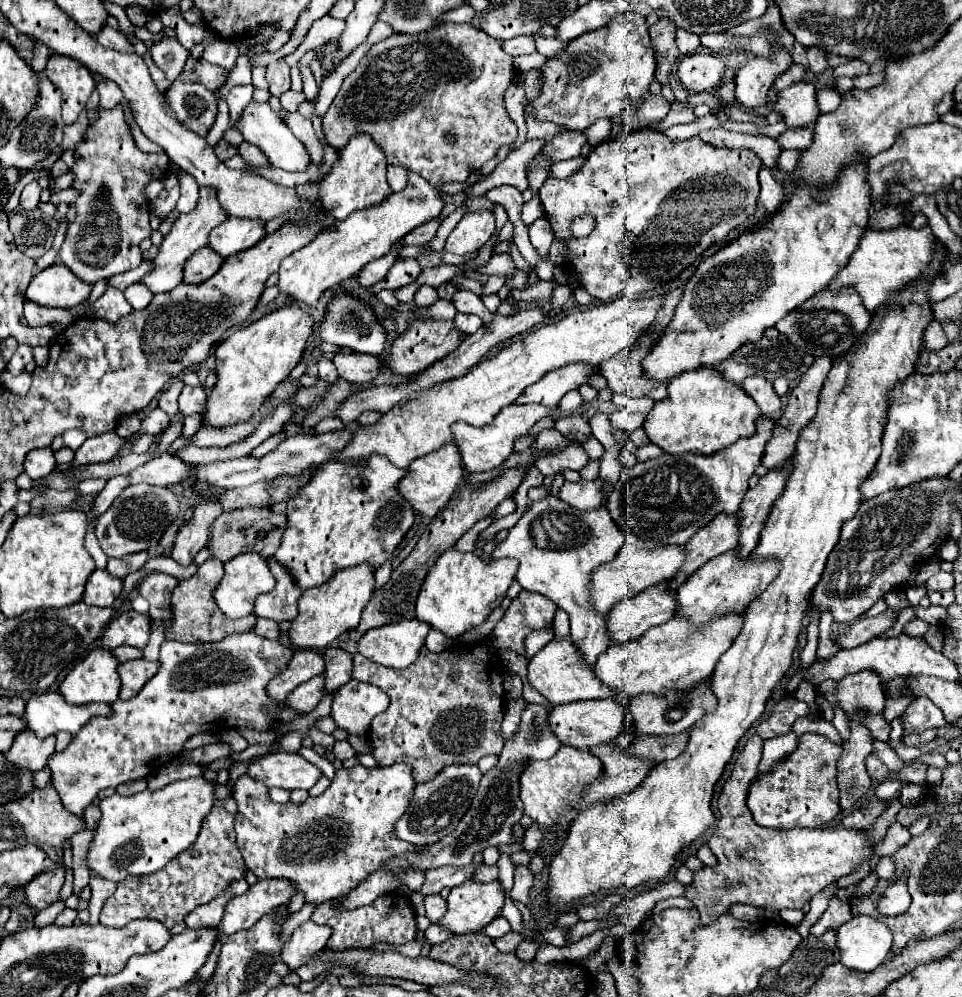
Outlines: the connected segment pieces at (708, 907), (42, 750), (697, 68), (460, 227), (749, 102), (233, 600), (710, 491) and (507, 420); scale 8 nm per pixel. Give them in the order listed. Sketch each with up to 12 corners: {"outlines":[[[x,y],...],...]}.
{"outlines":[[[748,739],[718,797],[718,863],[684,889],[702,923],[734,903],[802,909],[872,849],[858,829],[766,829]],[[20,731],[6,761],[40,771],[54,753],[56,737]],[[708,51],[688,55],[678,79],[688,91],[708,91],[724,77],[724,63]],[[466,213],[444,251],[470,255],[494,233],[494,213]],[[766,25],[768,57],[738,71],[736,101],[766,105],[776,77],[792,67],[792,51]],[[242,553],[224,563],[214,601],[226,617],[252,613],[274,589],[268,561]],[[778,421],[716,455],[622,469],[606,509],[640,547],[734,515]],[[570,391],[554,407],[510,405],[486,427],[450,429],[466,473],[494,471],[532,425],[584,401]]]}

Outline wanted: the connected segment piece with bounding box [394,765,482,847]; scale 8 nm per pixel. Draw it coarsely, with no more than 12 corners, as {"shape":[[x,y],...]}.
{"shape":[[444,767],[414,789],[394,827],[424,847],[450,835],[482,773]]}

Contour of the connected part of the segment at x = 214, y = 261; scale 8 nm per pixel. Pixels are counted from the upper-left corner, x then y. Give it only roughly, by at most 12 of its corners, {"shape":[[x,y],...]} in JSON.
{"shape":[[208,247],[186,259],[182,283],[204,283],[222,257]]}

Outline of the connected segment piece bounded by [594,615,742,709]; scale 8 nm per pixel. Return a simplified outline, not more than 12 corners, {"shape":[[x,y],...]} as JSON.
{"shape":[[742,615],[704,629],[672,617],[596,661],[614,701],[688,693],[714,671]]}

